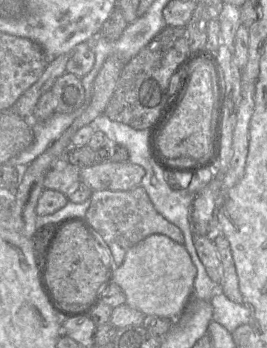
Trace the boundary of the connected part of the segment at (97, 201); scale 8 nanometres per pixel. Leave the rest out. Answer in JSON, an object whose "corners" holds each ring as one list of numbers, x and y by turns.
{"corners":[[142,186,127,191,93,191,90,200,84,216,107,245,114,269,123,263,126,252,132,246,152,234,165,235,178,244,184,244,181,230,156,211]]}

